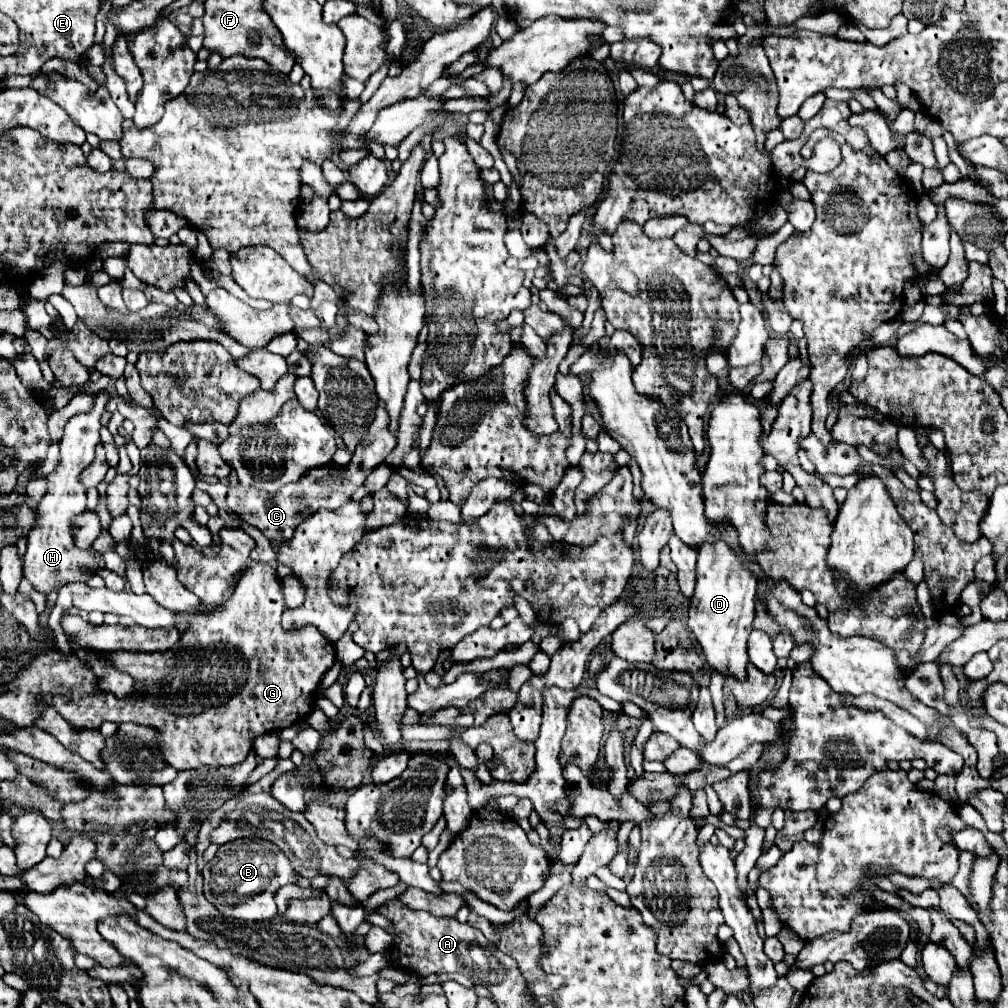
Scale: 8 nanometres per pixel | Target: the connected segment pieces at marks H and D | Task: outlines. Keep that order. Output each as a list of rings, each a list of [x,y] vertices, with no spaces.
[[[101,389],[95,395],[93,407],[87,413],[77,413],[71,417],[65,425],[63,439],[59,443],[61,453],[59,453],[59,465],[53,473],[47,475],[47,493],[37,505],[37,525],[29,531],[27,535],[27,553],[23,557],[23,573],[25,577],[33,583],[33,587],[41,593],[51,591],[53,587],[61,587],[69,581],[87,581],[93,577],[91,573],[83,573],[77,565],[95,565],[95,551],[81,551],[75,547],[73,537],[71,537],[71,517],[85,507],[85,491],[77,477],[81,475],[83,469],[87,469],[93,459],[95,459],[95,447],[101,441],[99,439],[99,417],[105,411],[105,405],[109,401],[109,391]]]
[[[705,543],[699,547],[697,559],[697,589],[691,597],[687,613],[687,627],[695,635],[701,655],[711,671],[739,681],[747,679],[747,637],[753,631],[757,599],[757,579],[749,575],[749,569],[727,547],[727,543]]]

